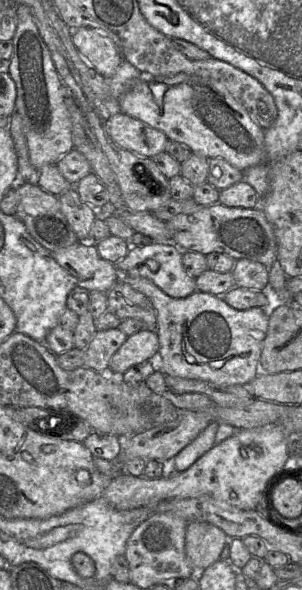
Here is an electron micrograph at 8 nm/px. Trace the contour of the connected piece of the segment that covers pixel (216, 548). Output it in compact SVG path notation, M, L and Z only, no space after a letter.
M189 521L185 532L185 553L192 567L207 568L219 560L226 536L213 524Z

